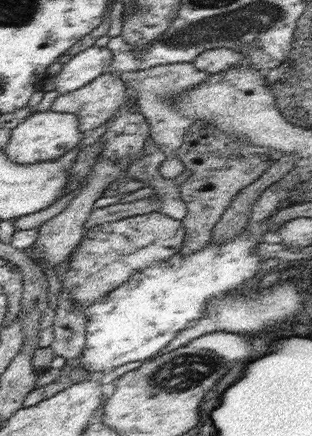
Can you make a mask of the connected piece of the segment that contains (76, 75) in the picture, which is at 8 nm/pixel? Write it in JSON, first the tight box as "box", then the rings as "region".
{"box":[53,46,112,94],"region":[[[91,46],[75,54],[53,77],[57,85],[55,90],[64,94],[91,83],[93,79],[109,71],[112,59],[112,51],[107,46]]]}

